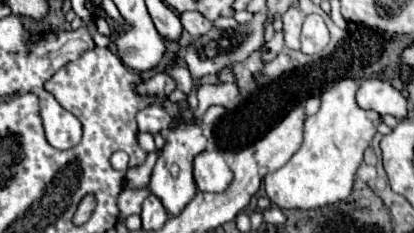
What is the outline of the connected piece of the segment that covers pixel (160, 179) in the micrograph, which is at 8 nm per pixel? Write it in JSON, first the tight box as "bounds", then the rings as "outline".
{"bounds":[150,117,206,217],"outline":[[[182,117],[180,119],[180,127],[178,129],[166,129],[164,139],[166,139],[166,145],[162,149],[162,155],[158,157],[158,163],[152,171],[152,181],[150,181],[150,191],[162,201],[166,213],[170,217],[176,217],[188,203],[190,199],[196,195],[196,183],[194,183],[194,175],[192,175],[192,161],[196,155],[200,155],[202,151],[206,151],[206,137],[202,135],[202,129],[192,123],[192,121],[186,121]]]}

